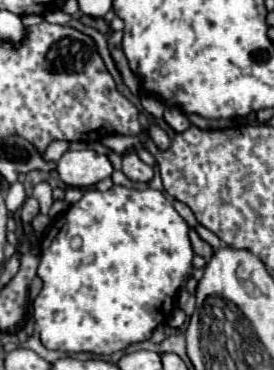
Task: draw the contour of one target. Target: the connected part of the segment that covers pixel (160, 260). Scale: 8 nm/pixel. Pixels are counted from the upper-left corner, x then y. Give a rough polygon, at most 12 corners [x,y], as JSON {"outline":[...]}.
{"outline":[[85,190],[41,242],[41,342],[149,340],[193,274],[157,190]]}

